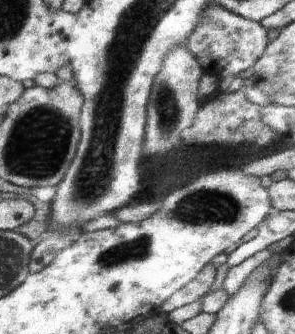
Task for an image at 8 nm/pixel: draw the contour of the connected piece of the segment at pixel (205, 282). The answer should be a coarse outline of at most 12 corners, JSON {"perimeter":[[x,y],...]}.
{"perimeter":[[207,264],[193,281],[168,297],[160,311],[204,297],[211,289],[216,269]]}

